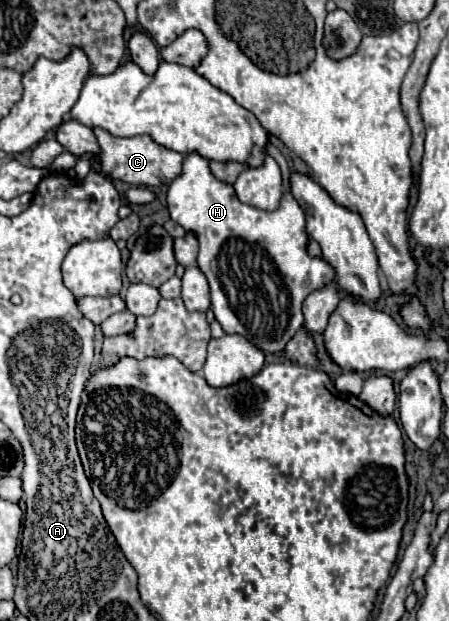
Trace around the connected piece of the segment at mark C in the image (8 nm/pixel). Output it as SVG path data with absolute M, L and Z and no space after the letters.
M103 128L93 130L99 146L101 146L101 172L113 180L123 180L135 186L161 188L169 186L183 172L183 156L175 150L167 150L151 140L151 136L133 136L133 138L117 138Z

